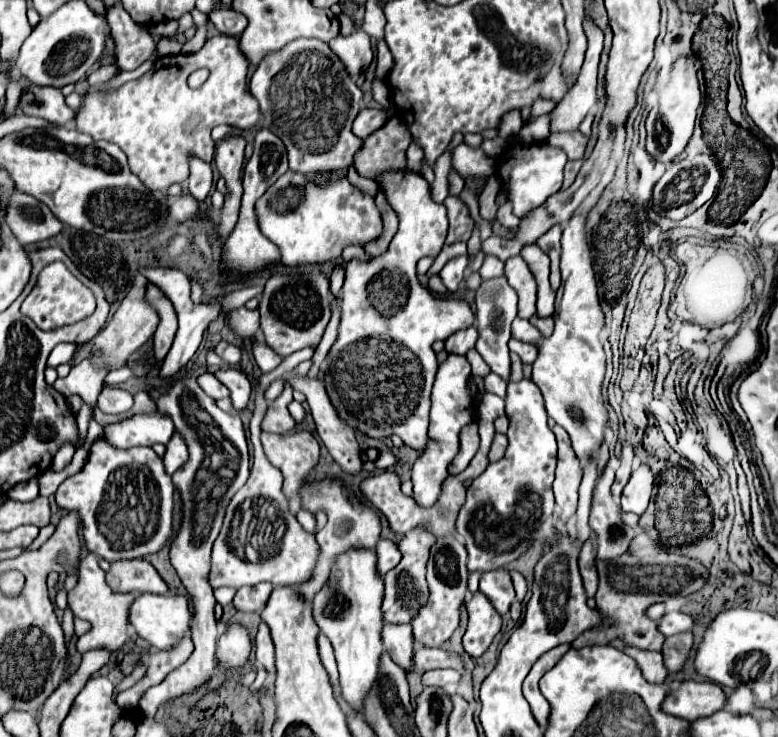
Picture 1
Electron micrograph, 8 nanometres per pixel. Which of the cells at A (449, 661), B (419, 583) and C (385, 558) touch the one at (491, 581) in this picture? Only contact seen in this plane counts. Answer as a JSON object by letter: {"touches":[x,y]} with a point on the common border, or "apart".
{"A":"apart","B":"apart","C":"apart"}

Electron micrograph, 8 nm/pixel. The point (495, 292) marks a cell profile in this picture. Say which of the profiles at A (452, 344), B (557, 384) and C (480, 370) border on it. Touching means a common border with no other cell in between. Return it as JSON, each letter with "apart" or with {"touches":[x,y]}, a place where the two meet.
{"A":{"touches":[477,336]},"B":{"touches":[511,326]},"C":{"touches":[483,359]}}

